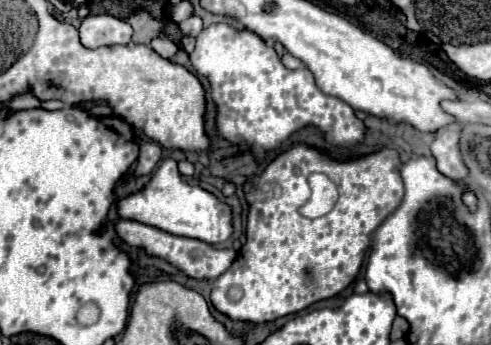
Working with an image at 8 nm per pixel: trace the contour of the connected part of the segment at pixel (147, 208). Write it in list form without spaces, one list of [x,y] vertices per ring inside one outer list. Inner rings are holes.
[[[165,159],[161,167],[155,171],[155,175],[151,177],[151,181],[139,193],[121,199],[117,207],[123,219],[133,219],[145,225],[153,225],[173,235],[201,239],[211,245],[223,243],[225,239],[231,237],[231,231],[233,231],[231,209],[225,203],[221,203],[215,195],[207,193],[205,189],[185,183],[179,177],[175,159]]]

